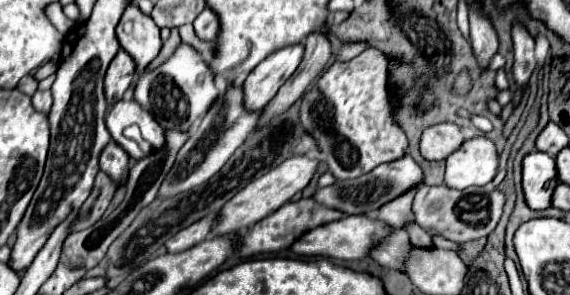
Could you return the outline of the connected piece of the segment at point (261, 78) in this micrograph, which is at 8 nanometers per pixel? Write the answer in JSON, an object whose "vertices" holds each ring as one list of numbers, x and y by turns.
{"vertices":[[296,44,290,48,282,48,268,56,242,84,244,94,244,110,246,112,260,112,278,92,278,88,292,76,298,68,304,54,304,46]]}

